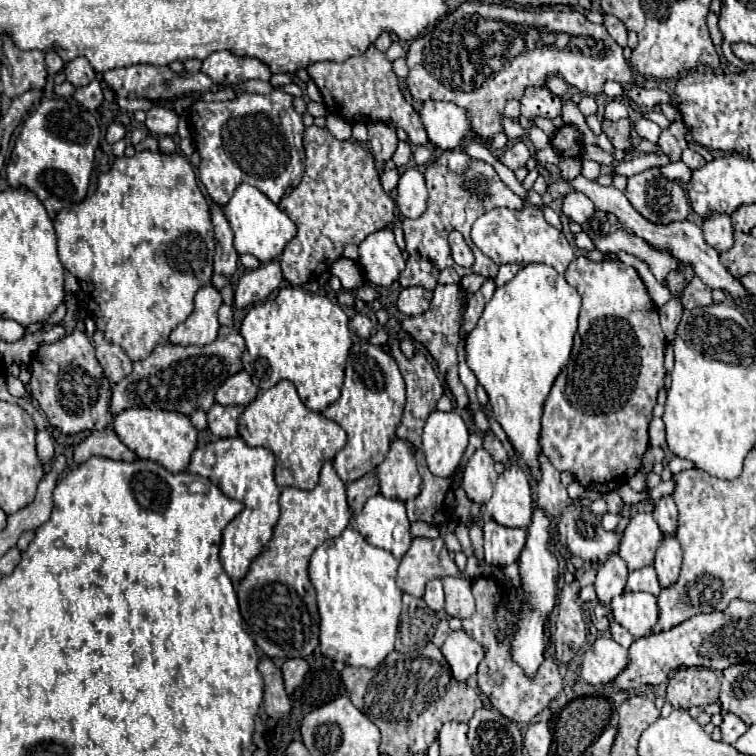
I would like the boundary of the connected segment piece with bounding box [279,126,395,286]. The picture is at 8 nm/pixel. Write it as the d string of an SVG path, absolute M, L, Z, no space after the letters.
M309 126L303 134L303 148L305 148L305 172L303 180L297 188L293 188L287 196L281 198L279 208L295 222L297 234L295 238L285 246L281 254L281 268L283 276L293 286L303 286L321 274L329 272L335 260L341 258L345 244L361 244L371 232L377 232L385 226L389 226L395 218L395 204L391 196L381 188L379 174L375 170L373 154L359 142L341 142L337 140L327 128Z

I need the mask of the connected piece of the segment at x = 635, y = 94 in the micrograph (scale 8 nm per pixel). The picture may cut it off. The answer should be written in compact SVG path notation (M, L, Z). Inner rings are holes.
M629 86L629 90L627 90L627 96L629 96L629 100L633 102L633 104L637 104L639 108L647 108L647 110L651 110L651 108L655 108L655 106L661 106L661 104L669 104L671 102L671 96L665 92L665 90L661 90L661 88L653 88L653 90L649 90L649 88L641 88L641 86Z

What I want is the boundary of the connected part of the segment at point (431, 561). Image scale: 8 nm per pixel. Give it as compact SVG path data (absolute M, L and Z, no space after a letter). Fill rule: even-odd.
M413 538L411 548L401 558L397 570L397 586L403 592L421 598L425 592L425 584L433 578L443 576L467 578L467 574L461 572L449 556L441 538Z

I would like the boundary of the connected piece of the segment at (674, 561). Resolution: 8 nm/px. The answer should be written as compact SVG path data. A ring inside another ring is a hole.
M673 534L663 536L661 546L657 548L657 554L655 554L655 562L653 562L661 586L669 586L673 584L673 580L677 580L681 558L683 558L683 552L681 552L681 544L677 536Z

